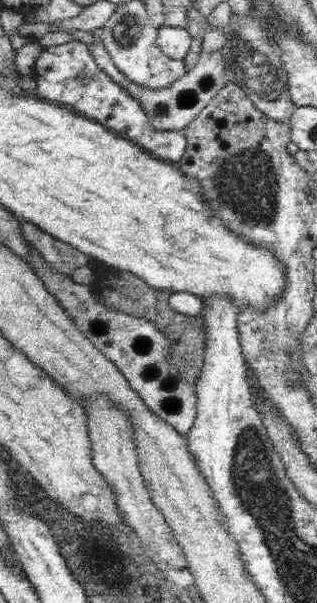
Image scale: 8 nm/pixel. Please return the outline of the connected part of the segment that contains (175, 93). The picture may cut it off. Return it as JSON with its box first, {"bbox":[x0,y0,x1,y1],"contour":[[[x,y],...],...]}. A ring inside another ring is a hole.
{"bbox":[89,23,231,132],"contour":[[[208,23],[203,32],[200,57],[193,68],[190,68],[180,79],[172,82],[168,87],[153,89],[133,82],[123,74],[111,58],[109,51],[101,40],[89,42],[91,55],[95,57],[97,65],[105,71],[117,84],[129,91],[143,107],[149,122],[157,130],[179,130],[183,132],[189,124],[218,94],[224,86],[231,82],[229,68],[225,64],[225,50],[227,45],[226,29],[220,29]]]}

